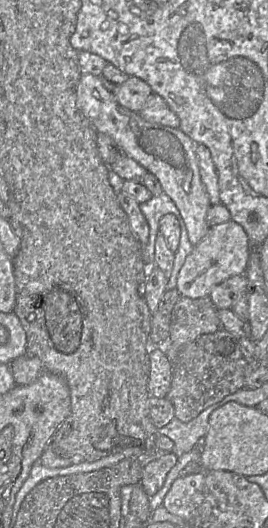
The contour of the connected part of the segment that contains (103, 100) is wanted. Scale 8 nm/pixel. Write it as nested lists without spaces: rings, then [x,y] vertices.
[[[82,74],[77,86],[77,105],[98,133],[110,136],[124,155],[156,176],[163,192],[178,208],[190,242],[196,245],[210,228],[206,215],[211,202],[201,180],[194,141],[179,128],[146,121],[138,112],[120,106],[113,93],[103,86],[99,76]]]

